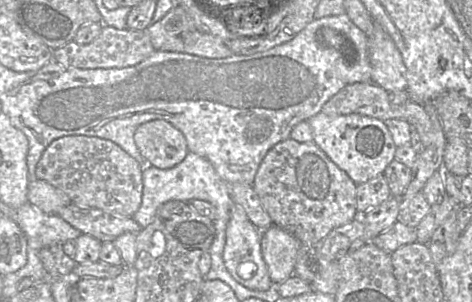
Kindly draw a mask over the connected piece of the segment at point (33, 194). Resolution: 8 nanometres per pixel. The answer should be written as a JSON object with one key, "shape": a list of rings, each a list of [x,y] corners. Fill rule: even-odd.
{"shape":[[[41,179],[28,184],[28,202],[47,214],[57,214],[63,207],[71,204],[71,199],[62,190]]]}

